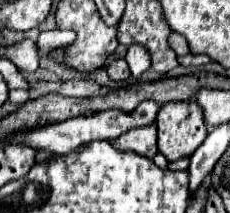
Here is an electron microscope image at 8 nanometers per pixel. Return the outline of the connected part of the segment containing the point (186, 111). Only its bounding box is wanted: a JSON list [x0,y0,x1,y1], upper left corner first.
[156,100,208,162]

